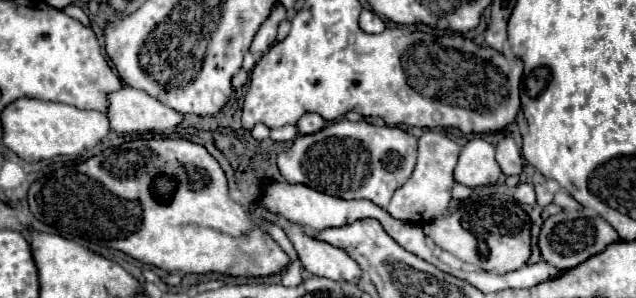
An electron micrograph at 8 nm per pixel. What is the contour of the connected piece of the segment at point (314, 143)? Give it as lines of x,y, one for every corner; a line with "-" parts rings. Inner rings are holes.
339,120
323,130
297,136
289,150
277,156
281,176
291,184
305,184
319,192
345,200
367,198
385,208
397,188
401,188
417,164
417,138
397,126
371,126
365,122

